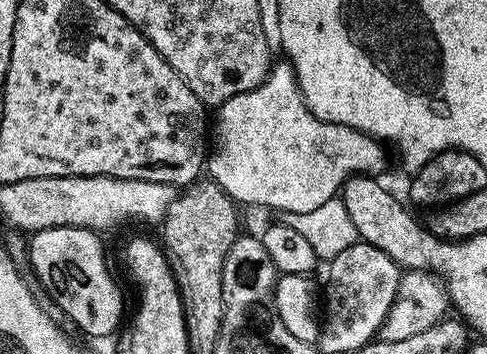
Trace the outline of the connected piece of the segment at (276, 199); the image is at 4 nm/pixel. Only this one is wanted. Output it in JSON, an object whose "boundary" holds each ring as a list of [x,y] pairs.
{"boundary":[[[286,61],[276,62],[257,89],[225,101],[217,114],[219,120],[213,123],[213,146],[205,163],[205,171],[236,204],[248,203],[251,207],[287,211],[288,216],[310,213],[325,205],[325,201],[336,198],[347,179],[374,172],[376,142],[357,129],[321,121],[316,117],[303,100],[295,71]]]}

